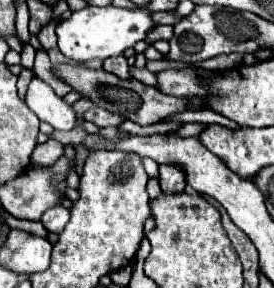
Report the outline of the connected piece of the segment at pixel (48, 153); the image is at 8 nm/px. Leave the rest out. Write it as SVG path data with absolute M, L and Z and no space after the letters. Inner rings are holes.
M50 138L48 142L36 146L36 150L32 152L32 162L42 164L42 166L52 166L52 162L60 158L62 154L64 154L64 146L58 140Z

